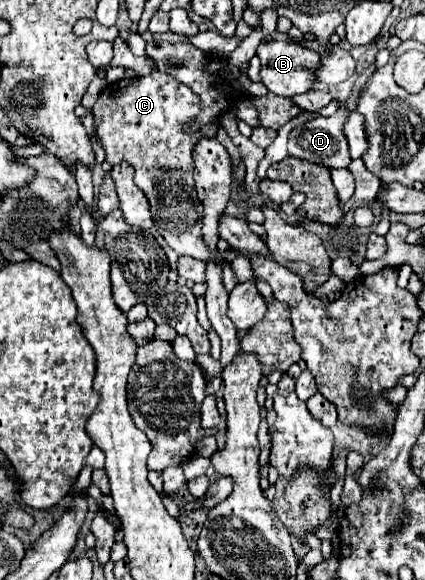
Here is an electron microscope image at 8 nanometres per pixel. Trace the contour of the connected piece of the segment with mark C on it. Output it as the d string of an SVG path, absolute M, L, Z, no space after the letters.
M154 71L144 77L120 79L120 81L108 85L106 91L102 91L98 95L98 101L92 107L92 115L94 115L94 129L96 129L98 141L102 143L102 149L106 151L106 161L110 165L126 161L136 169L134 181L148 197L150 209L152 209L152 219L154 219L160 235L166 239L166 243L178 255L190 255L190 257L208 261L216 253L204 243L204 235L202 235L202 215L204 215L202 209L204 207L194 189L192 149L200 137L214 137L218 123L204 125L198 131L188 129L188 123L196 121L200 109L202 109L200 97L188 85L174 81L174 77L170 73Z

